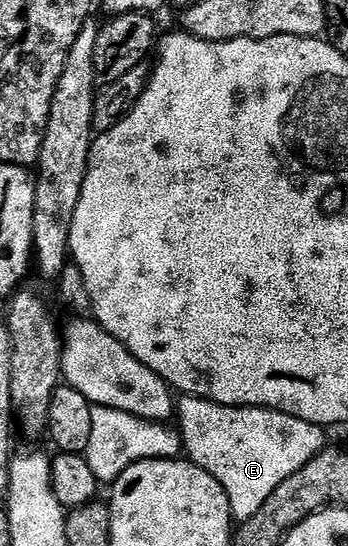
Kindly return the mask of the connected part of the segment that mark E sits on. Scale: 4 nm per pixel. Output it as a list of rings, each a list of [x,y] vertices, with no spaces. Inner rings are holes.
[[[181,396],[176,403],[176,421],[180,423],[185,454],[189,462],[212,474],[228,493],[231,518],[245,523],[260,511],[268,497],[287,480],[296,469],[304,469],[312,457],[316,457],[327,446],[327,432],[317,423],[309,423],[295,415],[268,410],[265,407],[232,407],[220,405],[210,399]]]

